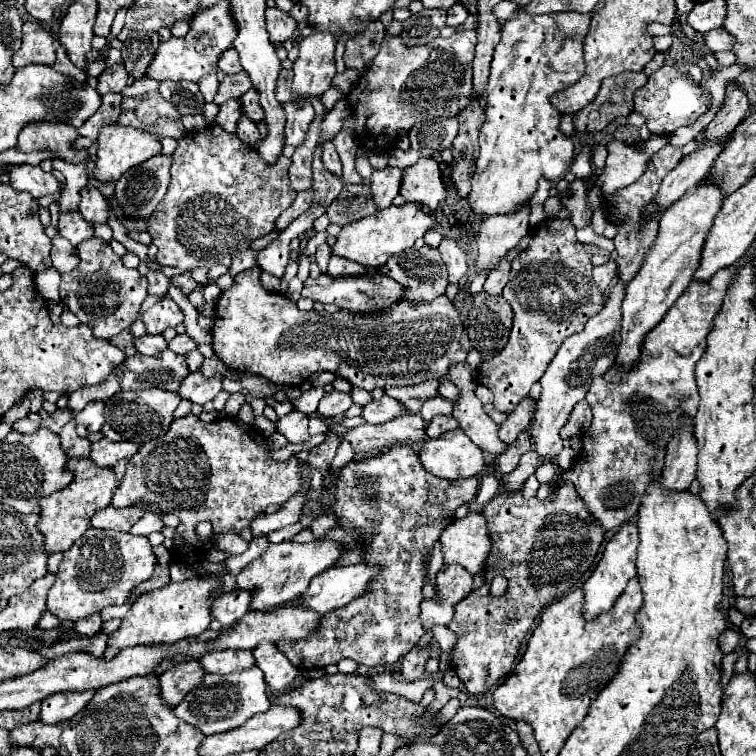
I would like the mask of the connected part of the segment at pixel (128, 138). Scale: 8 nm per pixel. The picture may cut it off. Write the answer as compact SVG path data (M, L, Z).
M120 122L104 124L104 128L100 130L100 136L98 136L98 162L96 162L96 168L94 168L94 176L100 182L118 180L128 168L148 160L150 156L156 156L160 150L162 150L160 138L156 134L150 134L148 130L124 126Z

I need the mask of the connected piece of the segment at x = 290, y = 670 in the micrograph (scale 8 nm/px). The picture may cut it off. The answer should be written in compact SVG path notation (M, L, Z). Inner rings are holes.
M260 642L254 648L254 658L258 668L264 672L264 680L276 692L284 692L294 684L298 668L276 648L272 642Z

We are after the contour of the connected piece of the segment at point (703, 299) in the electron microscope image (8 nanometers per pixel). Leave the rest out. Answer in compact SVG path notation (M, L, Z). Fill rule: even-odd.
M722 268L710 280L692 280L662 322L644 338L638 366L630 372L612 368L592 380L586 396L592 408L592 424L582 438L578 462L562 478L576 486L604 530L614 530L638 514L648 482L664 468L666 444L678 428L678 416L684 412L694 418L700 400L694 368L704 354L712 316L720 310L732 276L734 268Z

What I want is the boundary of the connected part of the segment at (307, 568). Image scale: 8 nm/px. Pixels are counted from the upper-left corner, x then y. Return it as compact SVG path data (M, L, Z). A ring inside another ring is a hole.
M312 540L308 544L298 544L298 542L282 542L282 544L270 544L270 548L250 562L238 576L236 576L236 588L244 588L254 592L252 608L254 610L270 610L274 606L280 606L284 602L290 602L298 598L300 594L306 592L310 580L336 566L338 560L344 554L344 546L340 546L334 540Z

